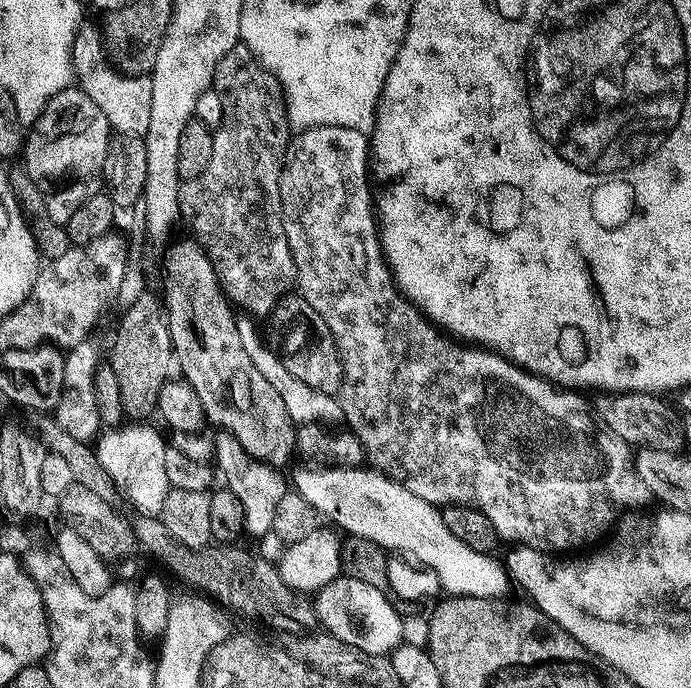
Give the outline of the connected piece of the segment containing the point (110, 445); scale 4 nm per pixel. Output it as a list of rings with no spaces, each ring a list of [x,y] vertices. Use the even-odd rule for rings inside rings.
[[[132,422],[127,426],[101,431],[94,440],[94,449],[102,469],[106,470],[117,493],[123,495],[144,516],[159,517],[162,502],[166,502],[168,479],[166,478],[166,450],[169,445],[151,428],[148,422]]]

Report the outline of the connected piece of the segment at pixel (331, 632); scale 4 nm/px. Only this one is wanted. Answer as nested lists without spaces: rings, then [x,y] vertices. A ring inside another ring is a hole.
[[[342,574],[315,593],[314,603],[319,623],[324,624],[327,635],[349,644],[351,648],[366,654],[388,656],[402,644],[403,619],[401,613],[396,613],[397,605],[390,599],[389,593],[374,590],[374,586],[358,582],[358,578]]]

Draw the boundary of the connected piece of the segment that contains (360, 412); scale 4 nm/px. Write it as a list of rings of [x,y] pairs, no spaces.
[[[314,126],[297,131],[291,137],[284,173],[280,179],[282,214],[286,238],[290,242],[290,250],[296,263],[298,292],[306,302],[310,302],[310,306],[314,306],[314,310],[318,310],[318,314],[322,314],[322,318],[326,318],[326,326],[330,326],[330,334],[334,334],[336,345],[344,359],[344,386],[339,397],[340,411],[343,419],[348,419],[347,427],[362,442],[367,463],[376,471],[386,473],[390,479],[399,480],[406,486],[406,490],[418,494],[418,498],[426,498],[426,502],[431,504],[447,506],[471,501],[482,514],[486,514],[486,518],[490,518],[490,522],[494,522],[494,530],[501,541],[512,540],[508,542],[553,554],[568,554],[564,552],[570,551],[571,548],[584,550],[595,545],[595,540],[608,527],[609,531],[617,523],[616,504],[636,504],[643,496],[649,495],[647,486],[638,478],[629,445],[598,422],[593,405],[588,400],[584,401],[576,390],[557,386],[551,380],[536,376],[535,373],[520,368],[514,361],[487,347],[473,346],[445,334],[397,287],[393,270],[385,259],[385,248],[381,243],[377,221],[374,222],[368,217],[368,211],[374,208],[374,196],[372,200],[368,176],[370,180],[370,140],[365,133],[346,126]]]

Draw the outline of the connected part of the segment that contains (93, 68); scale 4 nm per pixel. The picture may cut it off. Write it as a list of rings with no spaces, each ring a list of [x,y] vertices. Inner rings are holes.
[[[81,23],[72,47],[75,83],[90,98],[90,102],[94,102],[94,106],[98,106],[102,114],[106,114],[106,122],[112,127],[113,133],[125,132],[143,136],[150,126],[151,79],[144,74],[125,74],[119,67],[112,68],[111,62],[108,61],[109,49],[106,47],[105,33],[103,36],[94,25],[88,23]]]

